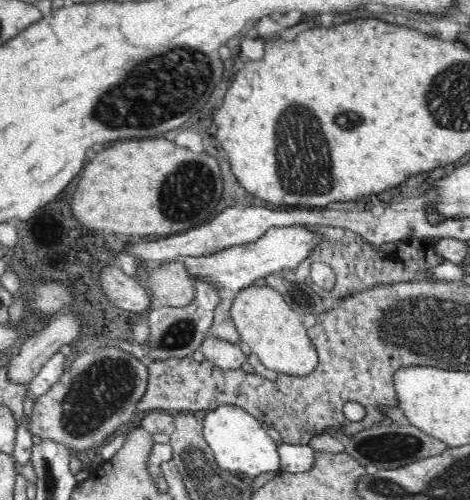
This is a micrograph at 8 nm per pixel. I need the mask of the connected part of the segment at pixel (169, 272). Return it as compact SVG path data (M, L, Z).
M163 261L157 267L147 269L149 283L153 285L153 297L163 307L189 307L197 301L197 287L191 283L189 273L181 261Z

